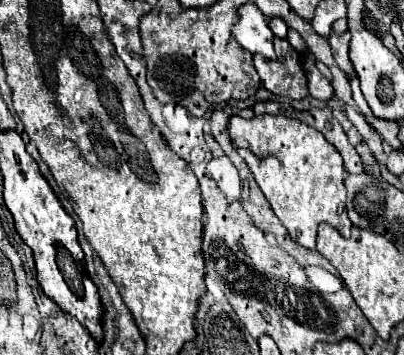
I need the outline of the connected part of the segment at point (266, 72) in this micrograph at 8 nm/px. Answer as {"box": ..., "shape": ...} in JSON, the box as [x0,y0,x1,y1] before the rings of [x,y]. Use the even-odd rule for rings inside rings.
{"box":[254,37,308,99],"shape":[[[274,37],[276,59],[264,59],[262,55],[254,55],[254,67],[260,75],[262,87],[272,91],[274,95],[290,97],[290,99],[304,99],[308,97],[308,81],[302,69],[300,55],[292,49],[286,39]]]}

